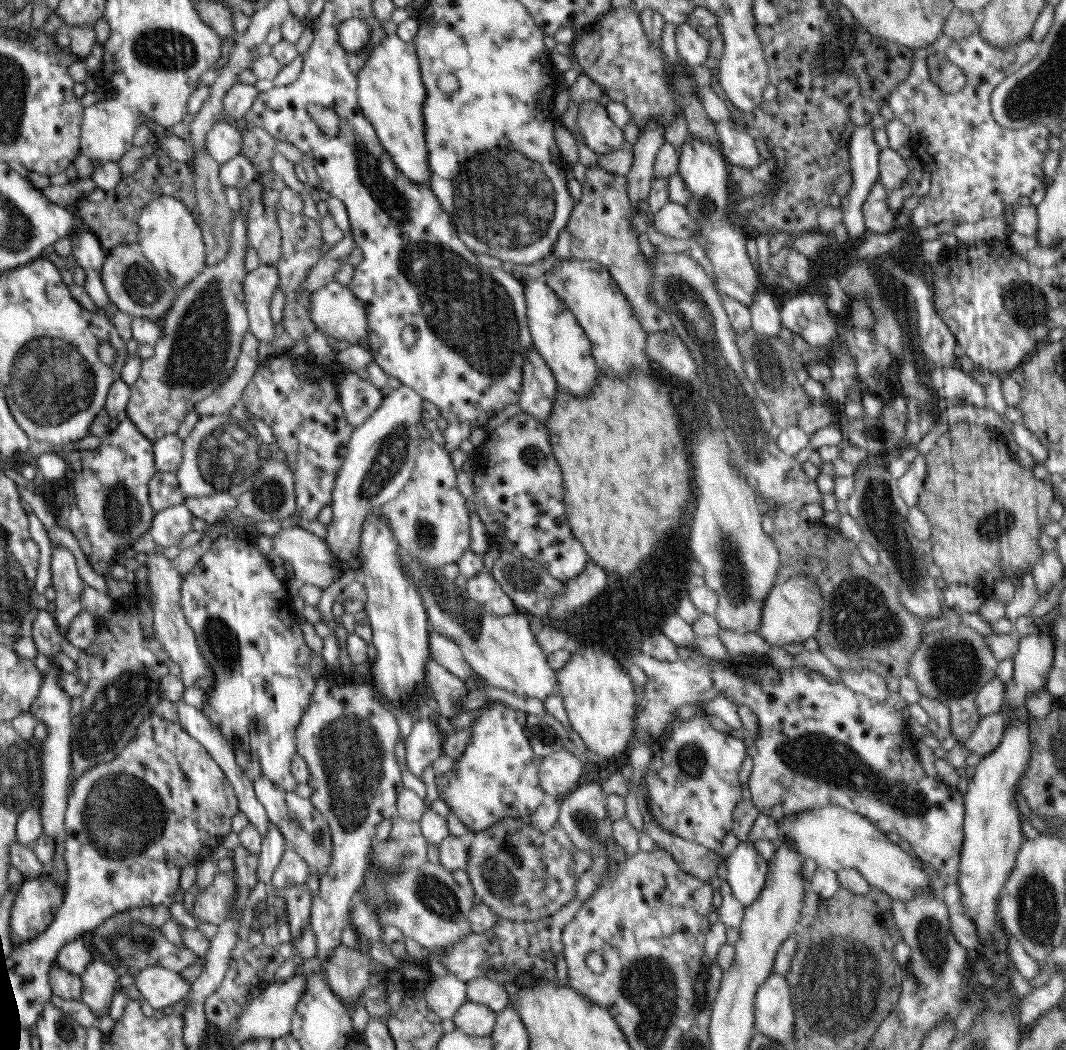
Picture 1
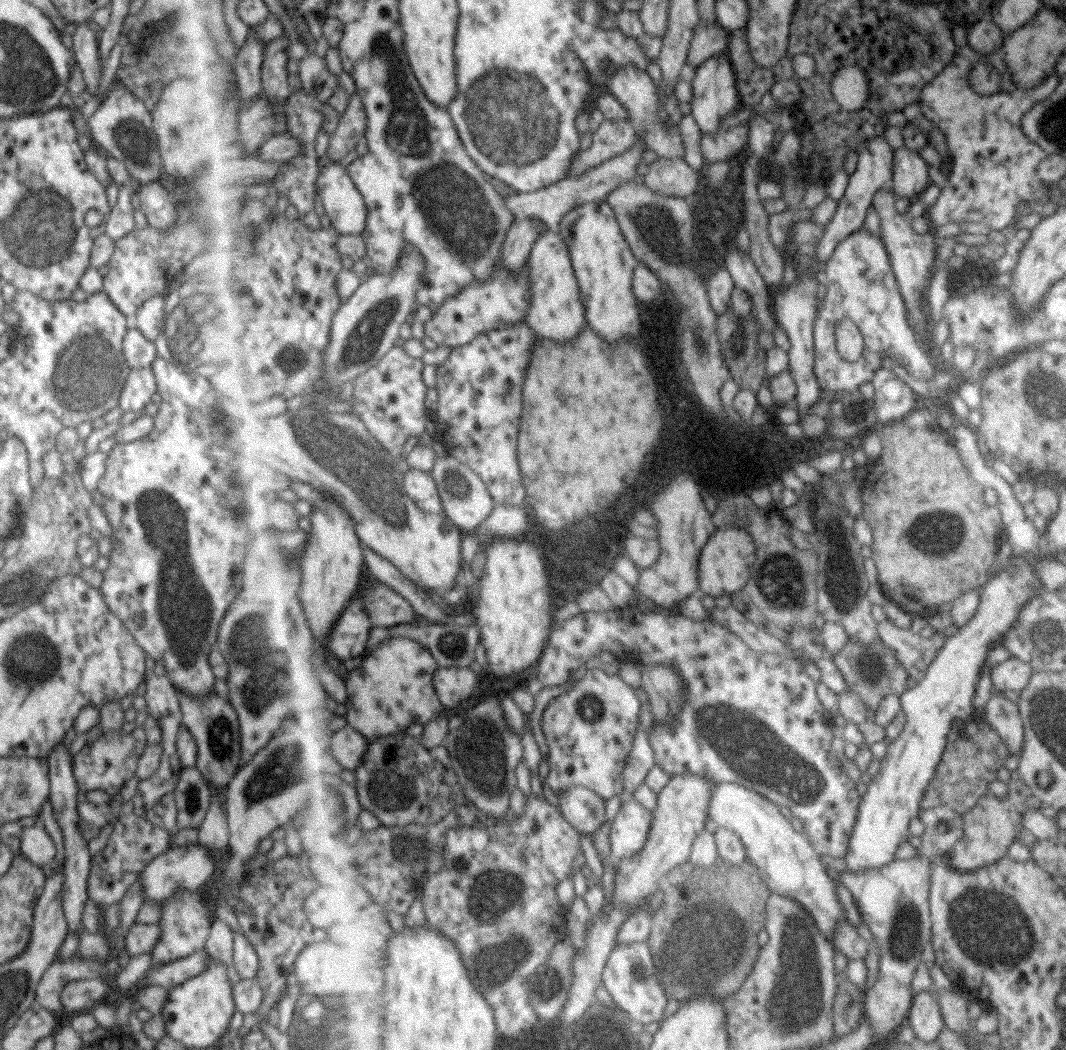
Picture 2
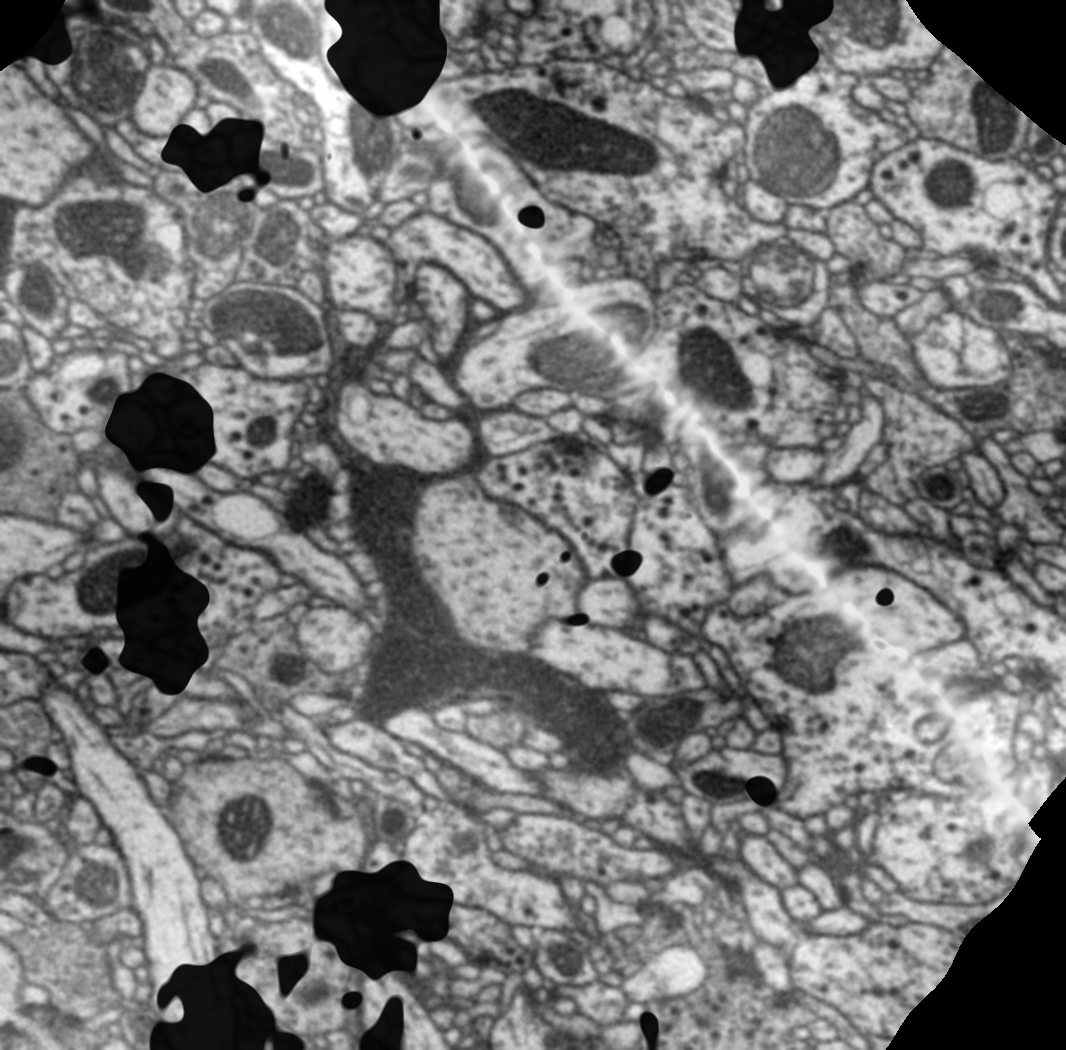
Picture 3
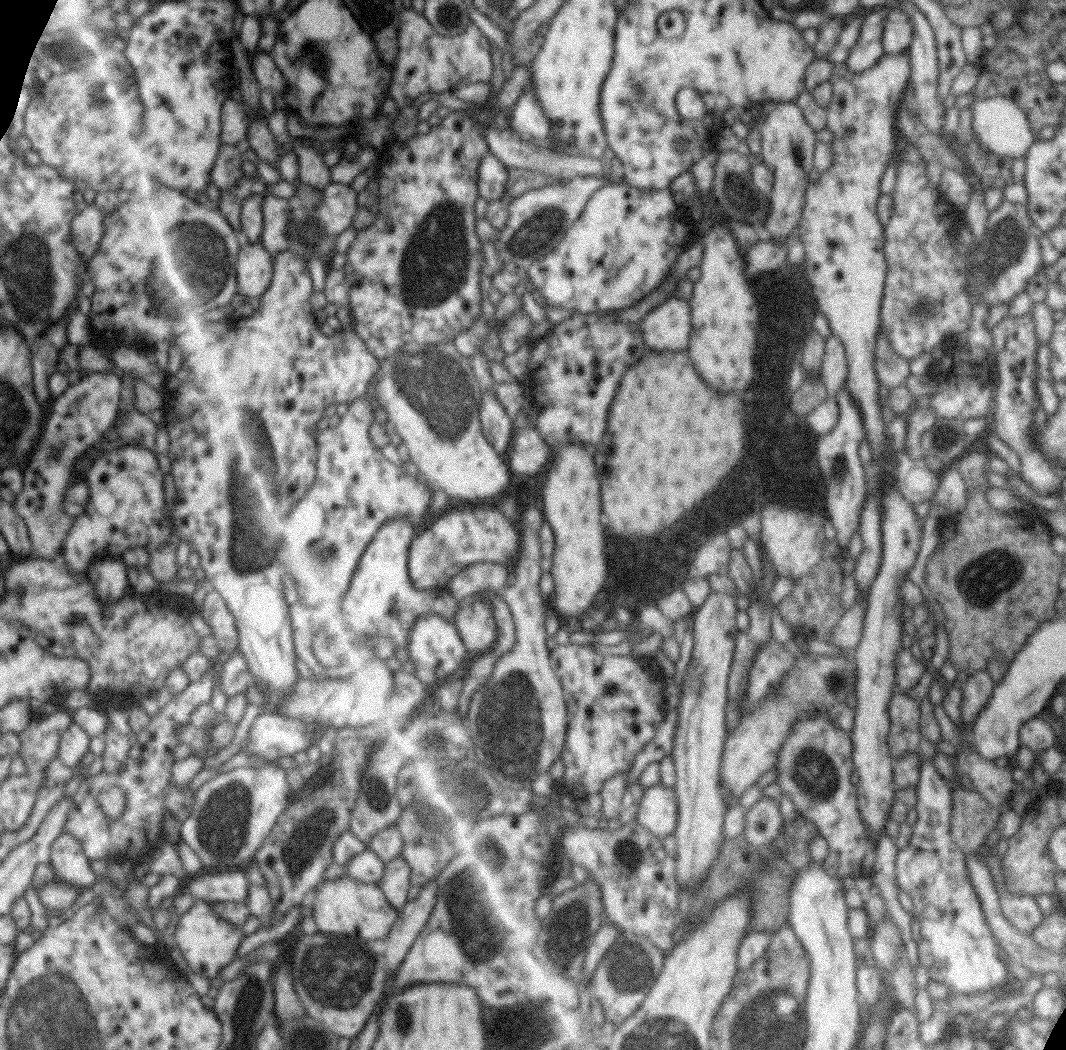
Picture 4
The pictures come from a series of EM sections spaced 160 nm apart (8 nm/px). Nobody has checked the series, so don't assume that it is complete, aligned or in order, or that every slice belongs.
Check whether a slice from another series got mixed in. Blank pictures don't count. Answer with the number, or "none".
none

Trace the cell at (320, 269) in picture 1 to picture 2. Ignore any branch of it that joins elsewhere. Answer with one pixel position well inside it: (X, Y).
(351, 130)

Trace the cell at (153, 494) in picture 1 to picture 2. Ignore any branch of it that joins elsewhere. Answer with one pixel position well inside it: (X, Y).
(140, 351)

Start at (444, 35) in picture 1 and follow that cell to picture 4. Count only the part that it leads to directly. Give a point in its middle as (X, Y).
(732, 53)

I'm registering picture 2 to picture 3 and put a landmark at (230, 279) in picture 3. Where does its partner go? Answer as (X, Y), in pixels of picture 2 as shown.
(468, 814)

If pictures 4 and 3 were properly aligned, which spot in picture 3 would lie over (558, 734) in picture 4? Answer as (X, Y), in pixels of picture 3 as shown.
(234, 368)

